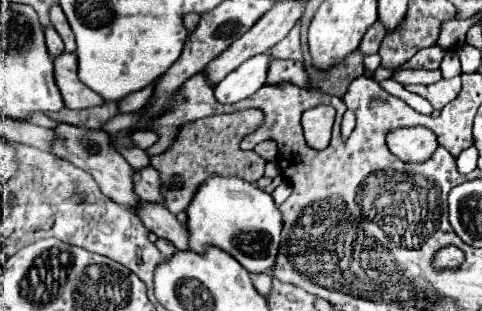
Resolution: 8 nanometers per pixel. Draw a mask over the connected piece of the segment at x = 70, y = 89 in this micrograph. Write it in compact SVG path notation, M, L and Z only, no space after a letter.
M64 51L62 55L54 57L54 79L62 93L64 105L68 109L86 109L94 105L102 105L102 97L94 91L90 91L80 79L78 79L78 65L76 55Z

